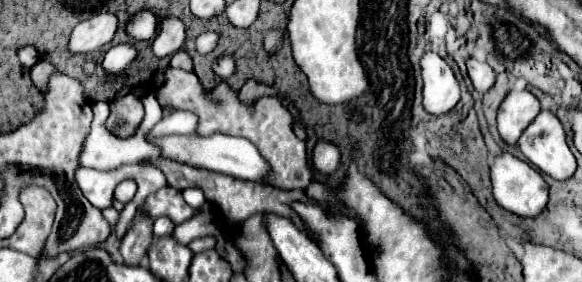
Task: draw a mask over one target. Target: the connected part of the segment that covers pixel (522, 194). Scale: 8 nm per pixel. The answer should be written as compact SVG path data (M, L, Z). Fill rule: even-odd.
M506 150L498 156L494 156L494 160L490 162L490 182L492 182L494 200L502 208L506 208L518 216L536 216L536 214L540 214L540 210L544 210L544 206L548 202L548 184L544 182L540 172L536 172L530 164L512 156Z

